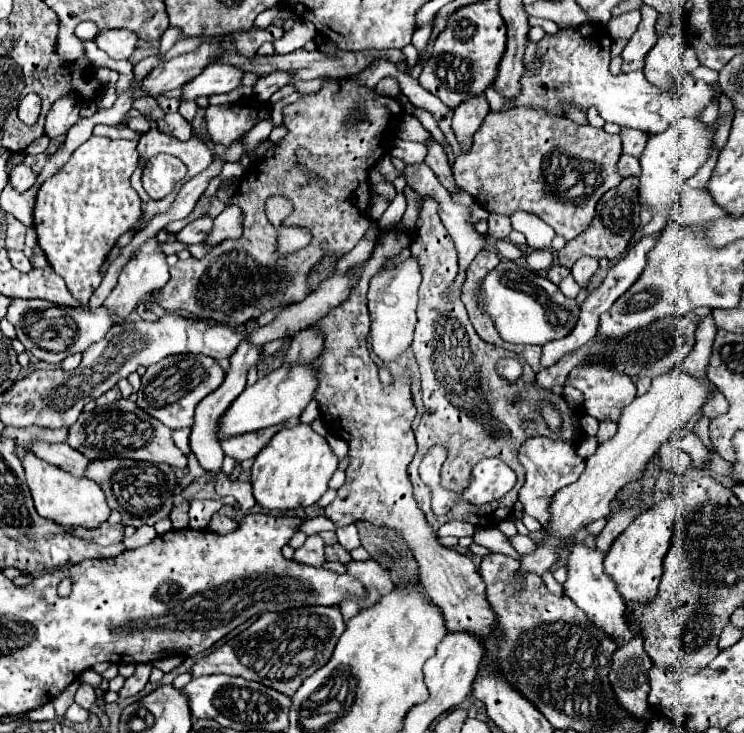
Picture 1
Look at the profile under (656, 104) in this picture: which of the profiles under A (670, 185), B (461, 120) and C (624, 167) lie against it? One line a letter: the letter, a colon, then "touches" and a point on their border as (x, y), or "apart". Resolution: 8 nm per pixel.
A: touches (676, 122)
B: touches (488, 103)
C: apart

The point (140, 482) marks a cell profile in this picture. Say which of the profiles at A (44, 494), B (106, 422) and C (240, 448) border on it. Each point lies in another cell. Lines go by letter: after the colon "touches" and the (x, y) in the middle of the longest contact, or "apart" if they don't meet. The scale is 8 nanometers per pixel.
A: touches (101, 490)
B: touches (134, 459)
C: apart

